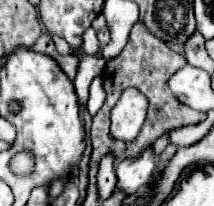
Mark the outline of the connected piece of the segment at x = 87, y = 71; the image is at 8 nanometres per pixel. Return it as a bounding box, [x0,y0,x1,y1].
[73,55,105,105]

